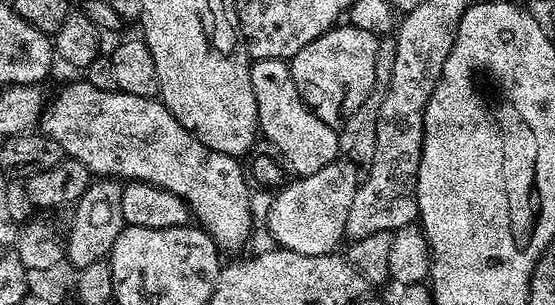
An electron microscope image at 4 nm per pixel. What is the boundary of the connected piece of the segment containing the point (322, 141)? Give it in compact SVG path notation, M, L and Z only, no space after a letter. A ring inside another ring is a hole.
M262 59L251 62L250 87L254 87L254 103L258 107L258 133L273 145L279 160L297 178L312 175L340 157L340 135L333 126L322 123L318 115L298 95L287 60ZM280 152L280 153L279 153ZM292 168L292 169L291 169Z

